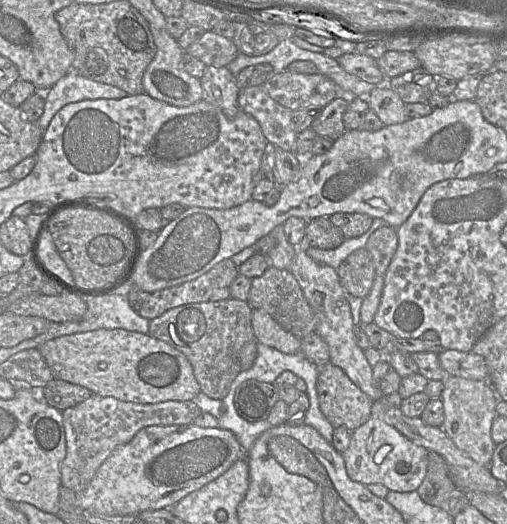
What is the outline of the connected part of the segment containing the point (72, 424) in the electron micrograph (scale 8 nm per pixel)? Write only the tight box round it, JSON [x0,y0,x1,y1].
[60,395,201,494]

